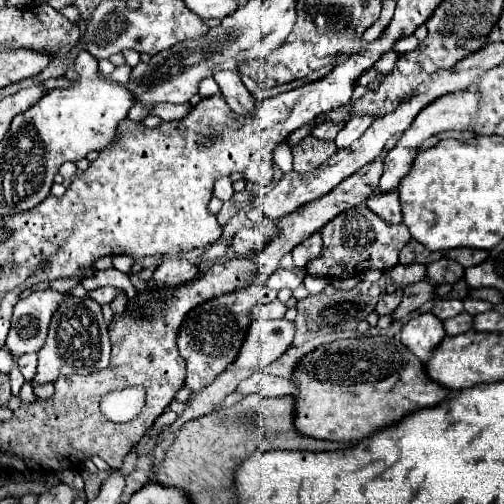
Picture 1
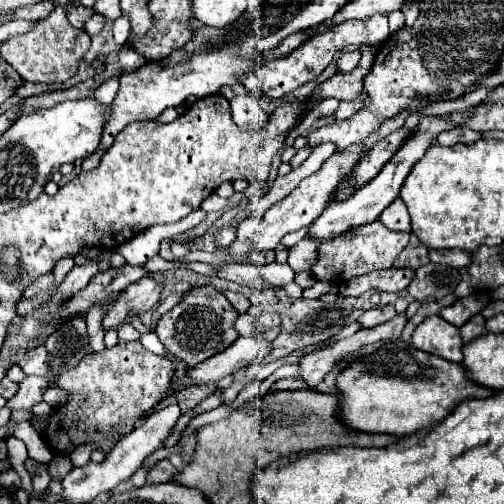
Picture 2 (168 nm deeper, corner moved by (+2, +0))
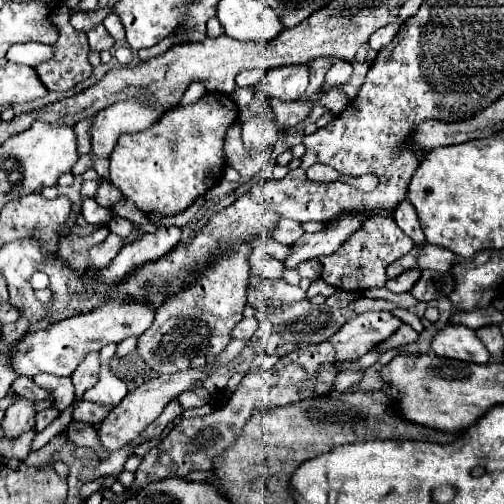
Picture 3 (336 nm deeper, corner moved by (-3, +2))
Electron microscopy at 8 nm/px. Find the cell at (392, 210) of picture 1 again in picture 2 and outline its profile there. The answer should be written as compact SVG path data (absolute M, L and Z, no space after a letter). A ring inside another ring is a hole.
M399 197L379 215L379 221L391 231L411 231L407 207L403 205L403 201Z

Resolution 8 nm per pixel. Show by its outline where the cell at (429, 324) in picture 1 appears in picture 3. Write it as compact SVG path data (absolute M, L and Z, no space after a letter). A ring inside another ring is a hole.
M448 325L442 329L434 341L432 341L432 351L440 357L456 359L456 361L470 361L476 365L488 365L490 355L484 343L476 337L476 331L468 327L458 327L458 325Z

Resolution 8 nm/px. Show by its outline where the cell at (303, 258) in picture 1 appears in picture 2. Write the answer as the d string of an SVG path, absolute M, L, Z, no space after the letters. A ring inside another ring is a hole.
M305 235L299 243L295 243L289 249L289 265L293 267L295 273L299 271L309 271L311 265L317 261L317 245L311 241L311 235Z

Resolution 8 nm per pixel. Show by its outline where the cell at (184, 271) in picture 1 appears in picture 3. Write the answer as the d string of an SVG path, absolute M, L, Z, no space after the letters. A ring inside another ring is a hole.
M112 301L106 307L100 307L86 315L76 315L56 323L56 327L48 327L48 331L36 331L36 335L28 335L24 343L12 351L12 369L16 375L34 377L38 373L52 373L60 377L72 375L80 361L90 351L100 351L104 345L120 343L128 337L142 335L154 321L154 311L150 305L134 303L134 301Z

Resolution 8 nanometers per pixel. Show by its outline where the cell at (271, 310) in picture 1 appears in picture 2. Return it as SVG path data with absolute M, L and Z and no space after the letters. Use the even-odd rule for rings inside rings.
M243 313L243 315L239 315L235 327L237 327L239 335L247 335L247 333L255 333L259 329L259 321L251 313Z

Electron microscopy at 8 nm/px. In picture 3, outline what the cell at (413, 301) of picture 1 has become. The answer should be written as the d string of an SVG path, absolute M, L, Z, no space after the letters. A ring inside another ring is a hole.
M404 325L392 337L388 337L388 341L378 343L378 347L380 347L380 351L386 351L386 349L392 349L392 347L402 347L402 345L414 343L416 339L418 339L418 333L410 325Z

